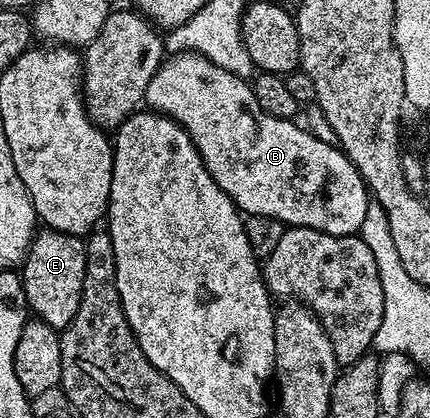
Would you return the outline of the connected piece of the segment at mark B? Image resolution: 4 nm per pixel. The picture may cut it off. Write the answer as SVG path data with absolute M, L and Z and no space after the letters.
M185 50L164 58L163 63L157 69L157 73L153 73L153 81L149 81L145 103L148 108L168 115L187 130L193 145L201 153L201 157L205 161L213 181L217 181L219 188L235 202L235 206L239 208L240 212L247 215L273 217L287 227L308 227L309 229L317 229L325 233L333 233L334 235L354 235L358 232L361 221L365 221L365 213L367 212L369 202L369 187L368 184L363 182L363 178L359 176L359 170L351 164L349 156L336 146L334 142L331 142L332 144L326 143L325 140L318 139L313 132L306 131L303 127L298 127L298 122L295 119L282 119L281 117L273 117L269 113L265 113L261 109L259 102L255 100L255 88L248 80L229 73L229 69L221 69L216 63L206 59L204 55L199 55L195 51Z

